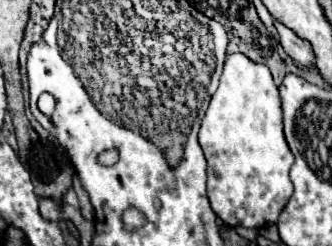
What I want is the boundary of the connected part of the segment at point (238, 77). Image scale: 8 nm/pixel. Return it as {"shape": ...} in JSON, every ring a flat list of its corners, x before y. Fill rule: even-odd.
{"shape":[[243,53,227,55,221,83,213,93,207,113,201,121,199,145,207,159,207,195,217,217,229,227,241,225,241,227,259,229,265,225,273,225,279,219,279,213,285,209,289,197,293,195,289,169,295,157,283,135,279,89,273,83,271,71,265,65,257,65,249,61]]}

